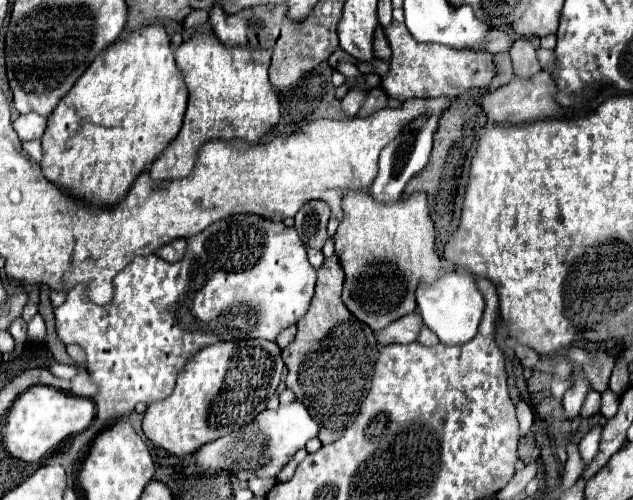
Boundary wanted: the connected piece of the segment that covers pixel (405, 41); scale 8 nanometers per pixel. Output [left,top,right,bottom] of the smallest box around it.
[381,22,495,102]

